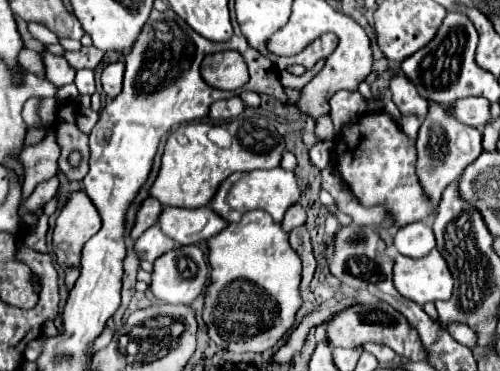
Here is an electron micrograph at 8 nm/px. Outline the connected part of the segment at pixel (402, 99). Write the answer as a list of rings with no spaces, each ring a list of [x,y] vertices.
[[[398,71],[390,79],[390,93],[392,93],[392,101],[396,103],[402,115],[418,115],[418,117],[426,115],[428,101],[418,95],[418,89],[406,75],[402,75],[402,71]]]

